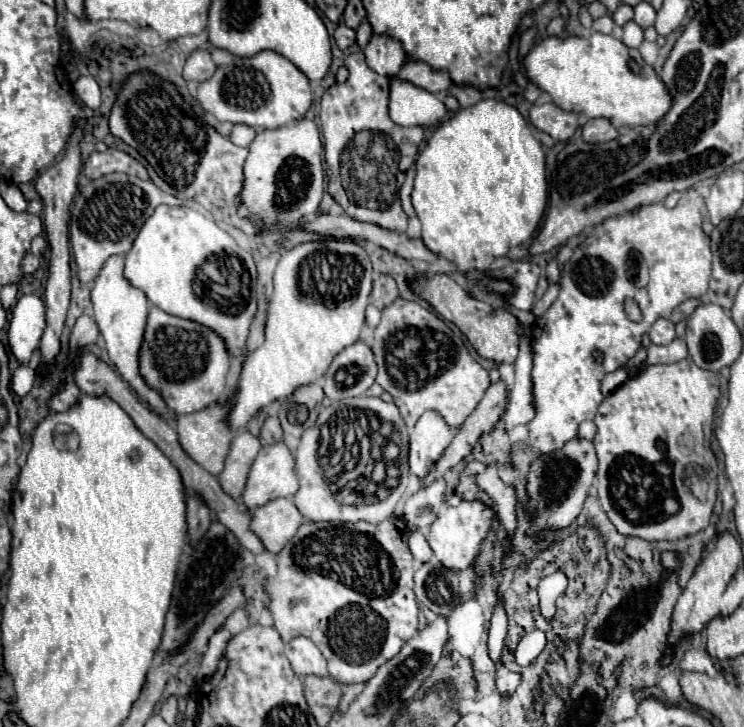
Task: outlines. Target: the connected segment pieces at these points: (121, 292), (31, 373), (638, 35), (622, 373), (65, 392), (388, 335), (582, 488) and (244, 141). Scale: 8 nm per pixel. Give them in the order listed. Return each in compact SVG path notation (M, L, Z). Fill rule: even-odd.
M110 256L106 260L104 268L100 270L100 274L92 286L92 304L94 304L96 324L100 328L100 334L106 340L106 350L108 350L110 360L120 370L124 380L136 390L138 398L144 400L154 414L162 416L162 420L172 424L170 410L168 410L166 402L162 400L160 392L150 388L146 384L146 380L142 380L142 374L138 372L138 352L142 348L142 336L144 336L146 318L148 318L148 298L142 290L130 286L130 282L124 278L122 272L124 272L124 256Z
M28 364L20 366L14 376L12 376L12 390L18 394L18 396L24 396L30 392L30 388L34 386L34 376L36 376L36 370L30 368Z
M626 22L624 24L624 36L622 36L622 42L630 48L638 48L644 40L644 30L636 24L636 22Z
M618 368L610 374L604 376L604 382L602 382L602 394L608 396L610 392L614 392L614 388L618 388L622 382L626 382L630 376L630 370L628 368Z
M68 382L58 394L52 396L50 400L50 410L52 412L66 412L70 408L74 408L74 404L78 404L82 392L78 390L78 386L74 382Z
M396 298L382 310L382 322L374 330L370 348L378 364L376 382L392 394L408 428L414 428L426 410L436 410L450 428L458 430L490 386L488 372L470 356L462 338L444 320L426 314L426 308L404 298Z
M574 438L562 450L554 454L542 454L538 460L534 460L528 474L528 496L530 496L528 506L538 510L534 530L540 530L544 526L552 528L570 526L582 510L596 468L598 468L598 458L594 452L594 444L584 438Z
M236 124L232 128L232 132L230 132L230 140L236 146L248 146L254 140L254 136L256 136L256 132L250 126L246 126L246 124Z

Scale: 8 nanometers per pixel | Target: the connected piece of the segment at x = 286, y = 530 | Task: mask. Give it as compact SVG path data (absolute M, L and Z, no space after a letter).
M276 498L252 512L250 530L262 540L266 552L280 552L304 522L290 498Z

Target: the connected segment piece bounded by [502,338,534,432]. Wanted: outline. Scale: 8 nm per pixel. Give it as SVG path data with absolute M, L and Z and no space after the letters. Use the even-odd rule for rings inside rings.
M530 338L520 340L520 354L516 358L516 384L510 392L508 408L502 416L506 432L518 424L528 424L534 418L534 396L532 396L532 348Z

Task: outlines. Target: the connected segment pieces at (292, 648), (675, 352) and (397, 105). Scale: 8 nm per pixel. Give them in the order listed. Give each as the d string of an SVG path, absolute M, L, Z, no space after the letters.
M304 636L286 642L286 656L296 676L330 676L322 652Z
M674 338L670 344L666 346L656 346L650 344L648 348L648 358L644 364L672 364L678 360L684 360L688 356L688 348L686 342L680 338Z
M392 80L390 84L390 118L398 126L436 126L446 114L444 102L410 82Z

